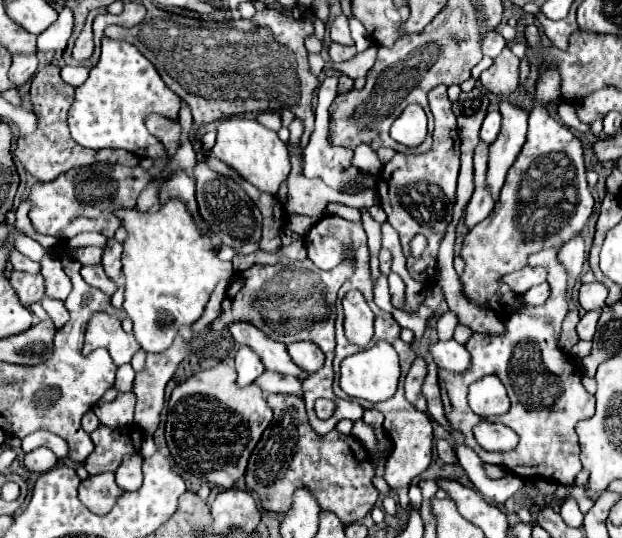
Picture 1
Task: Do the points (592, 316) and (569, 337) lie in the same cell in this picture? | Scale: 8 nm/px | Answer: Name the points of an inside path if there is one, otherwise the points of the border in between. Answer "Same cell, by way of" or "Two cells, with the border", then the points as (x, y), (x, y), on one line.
Two cells, with the border (581, 318), (580, 322), (578, 323), (578, 326), (576, 327), (576, 331), (578, 332), (578, 335), (581, 337), (581, 340)

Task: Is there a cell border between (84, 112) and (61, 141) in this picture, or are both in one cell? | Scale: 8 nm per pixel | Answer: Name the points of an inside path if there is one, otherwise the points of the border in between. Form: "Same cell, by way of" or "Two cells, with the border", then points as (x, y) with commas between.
Two cells, with the border (75, 88), (75, 99), (67, 118), (72, 139), (78, 145), (88, 149), (123, 149), (137, 155), (141, 159)

